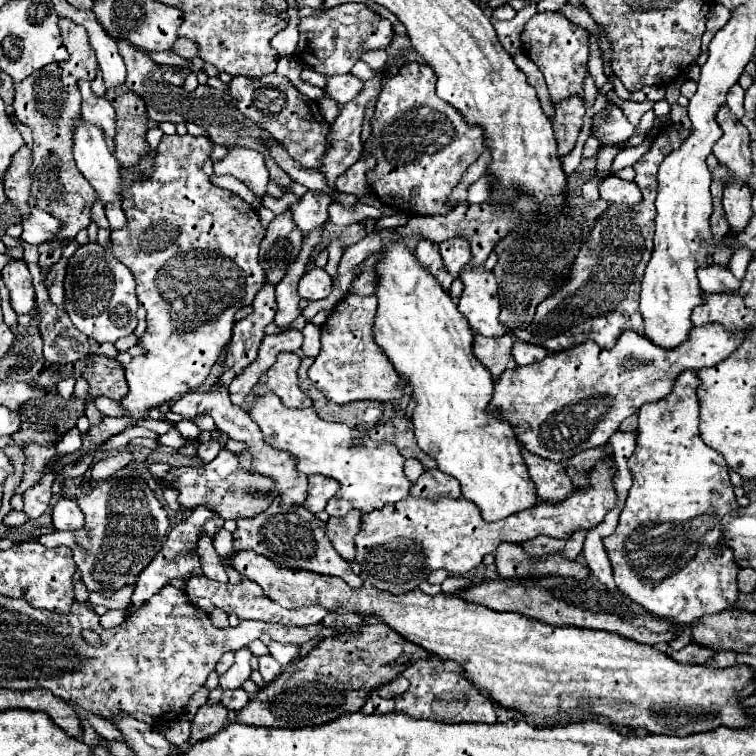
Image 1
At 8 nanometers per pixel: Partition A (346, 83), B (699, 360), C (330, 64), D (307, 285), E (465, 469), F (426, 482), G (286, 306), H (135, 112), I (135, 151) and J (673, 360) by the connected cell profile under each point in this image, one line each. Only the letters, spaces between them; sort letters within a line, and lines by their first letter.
A
B J
C
D
E
F
G
H I

